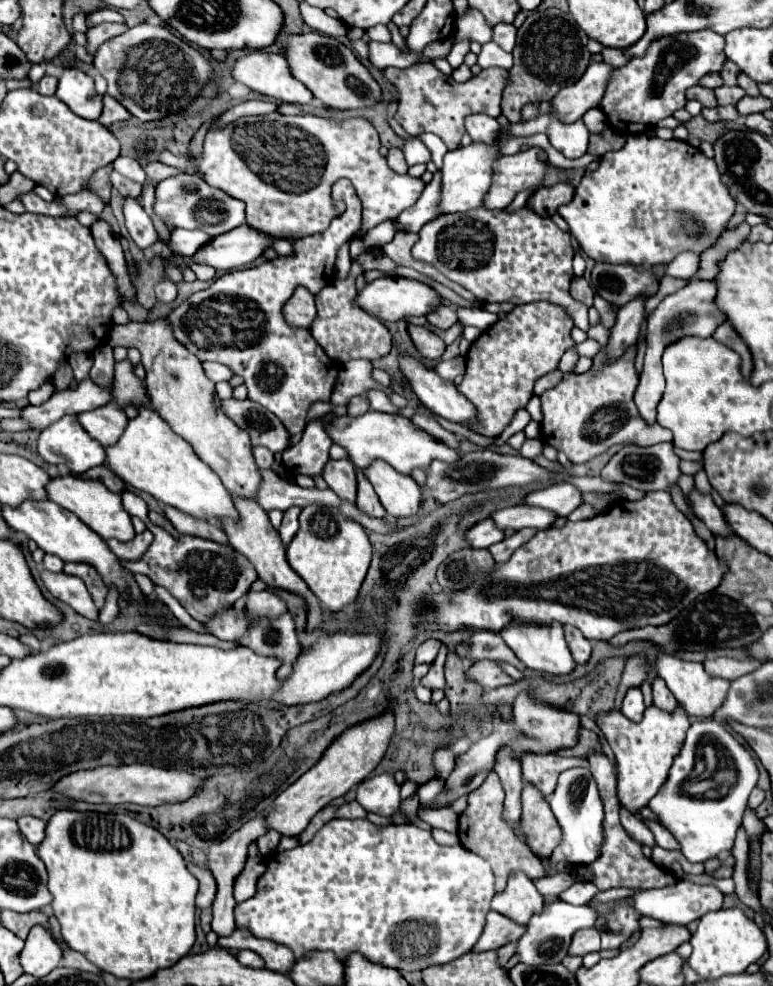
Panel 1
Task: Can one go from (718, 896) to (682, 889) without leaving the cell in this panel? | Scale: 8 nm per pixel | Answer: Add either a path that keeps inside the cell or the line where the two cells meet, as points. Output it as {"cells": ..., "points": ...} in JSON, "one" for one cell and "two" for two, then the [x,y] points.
{"cells":"one","points":[[714,894]]}

